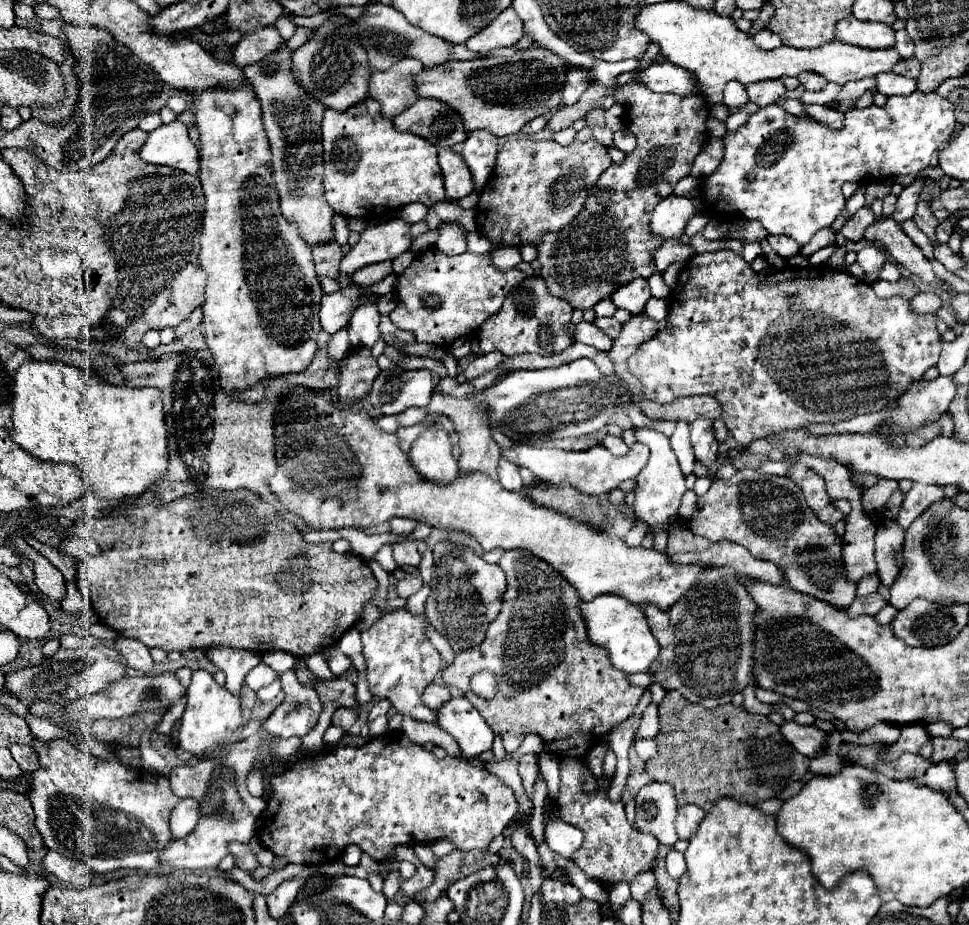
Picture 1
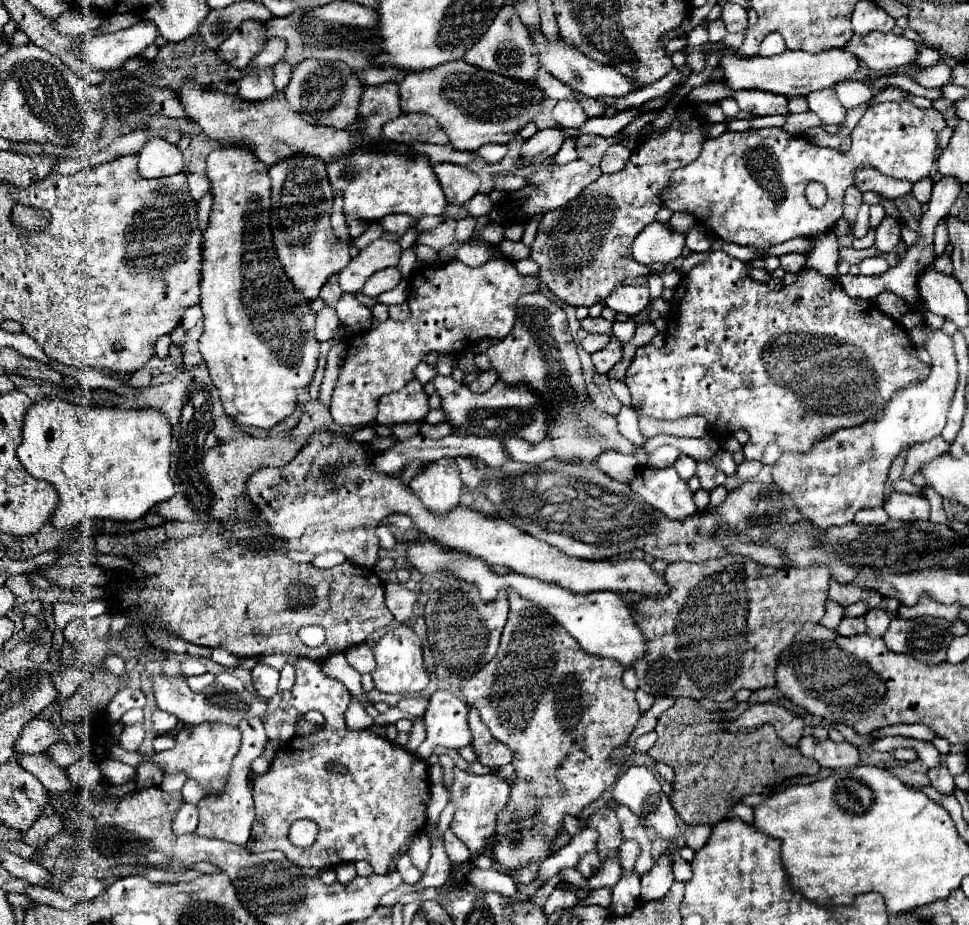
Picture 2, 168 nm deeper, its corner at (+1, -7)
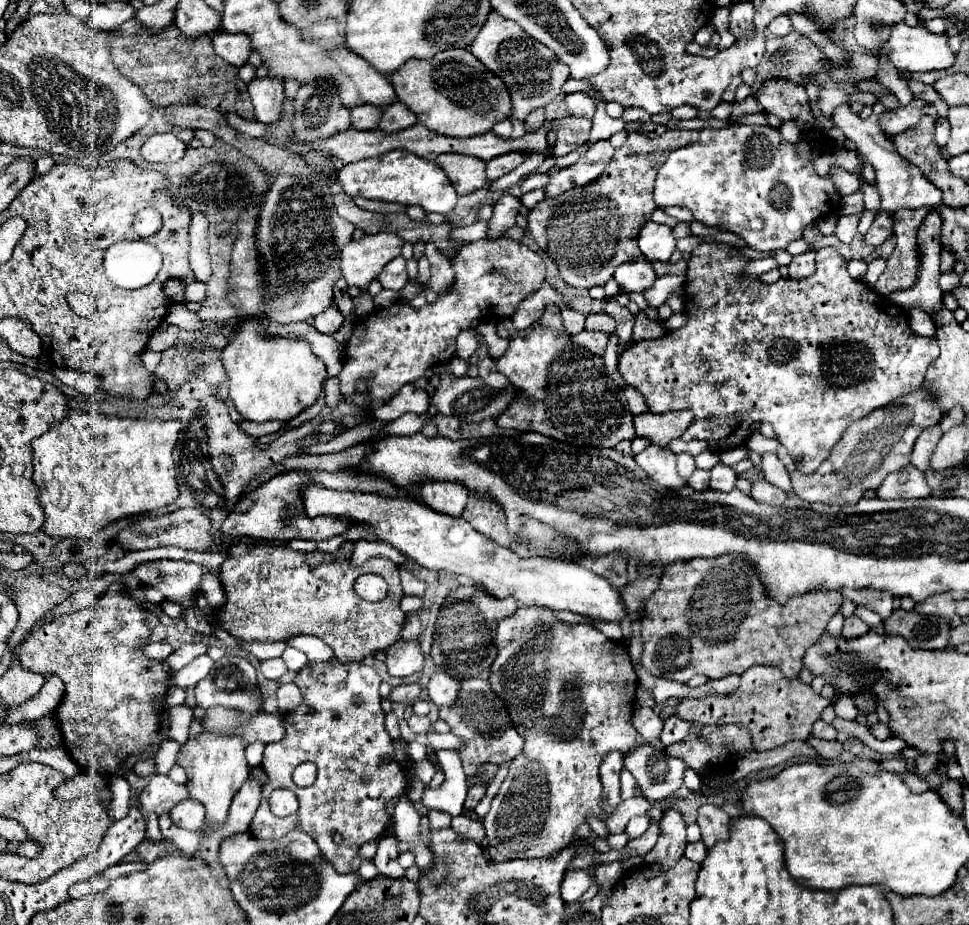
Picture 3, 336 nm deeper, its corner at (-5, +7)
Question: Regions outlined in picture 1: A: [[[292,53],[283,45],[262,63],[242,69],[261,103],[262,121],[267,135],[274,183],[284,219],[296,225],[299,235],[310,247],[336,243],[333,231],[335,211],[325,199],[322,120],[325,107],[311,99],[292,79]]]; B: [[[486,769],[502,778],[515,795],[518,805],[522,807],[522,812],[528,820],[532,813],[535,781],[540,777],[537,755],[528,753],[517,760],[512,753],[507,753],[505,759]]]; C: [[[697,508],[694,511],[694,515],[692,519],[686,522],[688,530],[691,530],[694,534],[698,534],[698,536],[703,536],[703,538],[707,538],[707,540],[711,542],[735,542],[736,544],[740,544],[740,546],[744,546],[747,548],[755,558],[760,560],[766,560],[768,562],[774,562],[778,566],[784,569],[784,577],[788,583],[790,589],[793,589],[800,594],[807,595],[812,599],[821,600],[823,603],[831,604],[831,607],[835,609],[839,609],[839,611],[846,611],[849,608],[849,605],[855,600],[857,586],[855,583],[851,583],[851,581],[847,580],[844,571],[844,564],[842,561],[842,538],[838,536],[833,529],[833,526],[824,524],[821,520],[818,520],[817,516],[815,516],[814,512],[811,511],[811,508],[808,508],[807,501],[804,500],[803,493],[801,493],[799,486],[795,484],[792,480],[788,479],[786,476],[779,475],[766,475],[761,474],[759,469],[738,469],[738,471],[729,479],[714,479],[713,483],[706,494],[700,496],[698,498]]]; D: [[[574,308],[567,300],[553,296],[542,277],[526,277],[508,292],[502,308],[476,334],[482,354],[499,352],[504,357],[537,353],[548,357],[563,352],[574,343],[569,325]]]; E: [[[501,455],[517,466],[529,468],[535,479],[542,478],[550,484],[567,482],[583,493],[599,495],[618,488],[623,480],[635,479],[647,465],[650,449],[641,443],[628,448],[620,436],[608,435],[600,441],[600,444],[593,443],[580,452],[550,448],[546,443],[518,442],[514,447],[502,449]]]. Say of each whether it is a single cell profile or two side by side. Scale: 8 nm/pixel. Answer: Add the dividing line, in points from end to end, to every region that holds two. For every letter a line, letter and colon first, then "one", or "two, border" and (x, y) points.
A: one
B: two, border (518, 760), (517, 772), (524, 787), (526, 797), (531, 801)
C: one
D: one
E: two, border (599, 444), (604, 445), (618, 456), (624, 455), (630, 448)

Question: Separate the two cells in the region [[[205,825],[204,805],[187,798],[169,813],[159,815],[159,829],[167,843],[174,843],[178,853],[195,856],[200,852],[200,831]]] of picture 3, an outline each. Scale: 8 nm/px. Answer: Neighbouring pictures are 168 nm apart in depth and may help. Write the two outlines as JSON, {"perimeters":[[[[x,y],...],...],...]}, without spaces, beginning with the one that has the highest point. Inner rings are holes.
{"perimeters":[[[[189,798],[178,803],[169,815],[174,825],[195,833],[200,833],[205,825],[204,805]]],[[[169,813],[159,815],[159,829],[162,835],[166,837],[167,843],[174,843],[178,853],[185,856],[195,856],[200,852],[200,833],[188,831],[174,825]]]]}

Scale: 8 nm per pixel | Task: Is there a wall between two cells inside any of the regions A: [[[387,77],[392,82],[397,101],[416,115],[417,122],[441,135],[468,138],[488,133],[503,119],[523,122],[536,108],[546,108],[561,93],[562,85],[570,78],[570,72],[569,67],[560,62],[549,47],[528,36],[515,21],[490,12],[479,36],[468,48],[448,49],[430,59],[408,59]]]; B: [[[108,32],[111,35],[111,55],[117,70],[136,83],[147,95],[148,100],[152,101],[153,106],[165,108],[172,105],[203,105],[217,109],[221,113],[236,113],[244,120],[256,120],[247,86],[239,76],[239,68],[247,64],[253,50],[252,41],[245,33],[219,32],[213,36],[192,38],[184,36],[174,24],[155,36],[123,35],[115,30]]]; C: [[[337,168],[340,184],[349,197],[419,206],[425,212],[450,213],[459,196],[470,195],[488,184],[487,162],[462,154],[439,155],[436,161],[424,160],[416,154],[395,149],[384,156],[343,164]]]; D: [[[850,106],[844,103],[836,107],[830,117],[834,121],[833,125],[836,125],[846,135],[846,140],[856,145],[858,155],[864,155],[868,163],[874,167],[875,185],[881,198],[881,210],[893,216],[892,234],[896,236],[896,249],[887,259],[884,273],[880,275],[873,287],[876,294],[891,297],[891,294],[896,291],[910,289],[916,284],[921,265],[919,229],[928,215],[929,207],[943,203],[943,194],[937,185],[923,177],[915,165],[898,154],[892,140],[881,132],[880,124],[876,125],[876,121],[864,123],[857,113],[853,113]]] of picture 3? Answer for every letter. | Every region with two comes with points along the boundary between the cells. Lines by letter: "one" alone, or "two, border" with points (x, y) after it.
A: two, border (466, 48), (503, 82), (511, 103), (509, 118)
B: two, border (211, 36), (213, 50), (227, 62), (238, 68)
C: two, border (435, 161), (446, 175), (452, 188), (459, 195)
D: two, border (928, 208), (926, 206), (914, 209), (901, 208), (893, 216)

